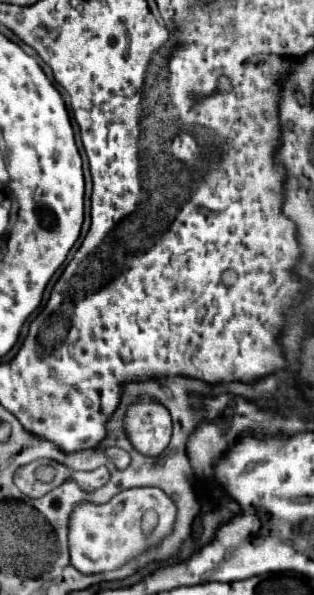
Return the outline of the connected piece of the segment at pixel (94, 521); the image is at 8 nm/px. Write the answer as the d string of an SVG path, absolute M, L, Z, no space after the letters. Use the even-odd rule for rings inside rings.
M134 487L110 499L110 505L96 505L90 501L78 503L70 513L68 549L70 561L80 573L100 573L118 569L130 557L137 557L148 548L156 547L172 531L176 519L176 505L162 489L156 487ZM154 509L158 513L158 523L152 533L142 531L144 511ZM108 539L108 541L106 541Z

